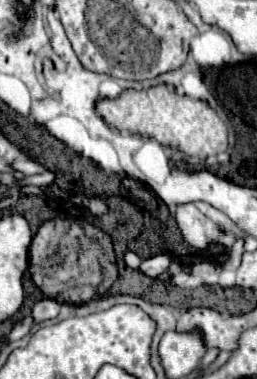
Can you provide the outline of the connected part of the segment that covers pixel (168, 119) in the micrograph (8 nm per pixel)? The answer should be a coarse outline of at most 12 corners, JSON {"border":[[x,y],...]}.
{"border":[[166,84],[102,98],[118,130],[194,158],[220,154],[228,132],[204,100]]}

